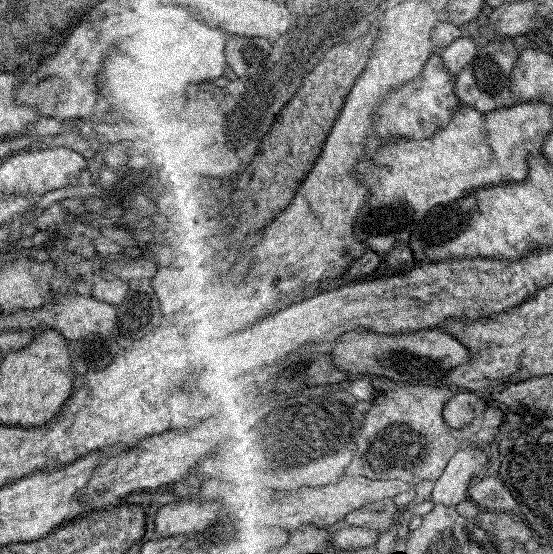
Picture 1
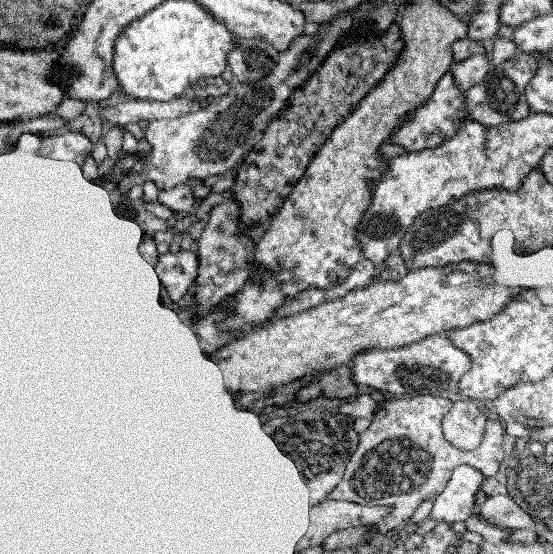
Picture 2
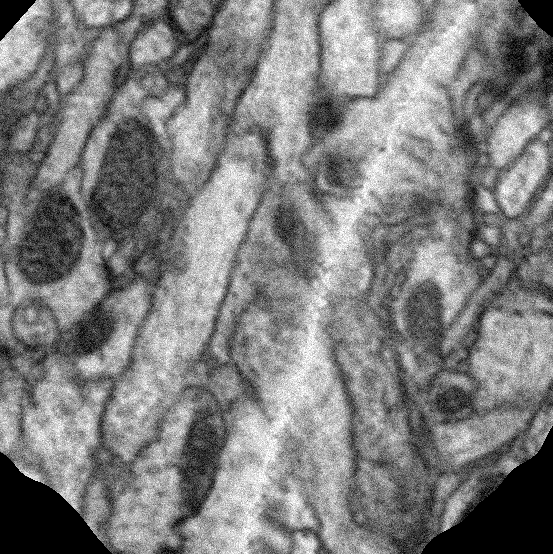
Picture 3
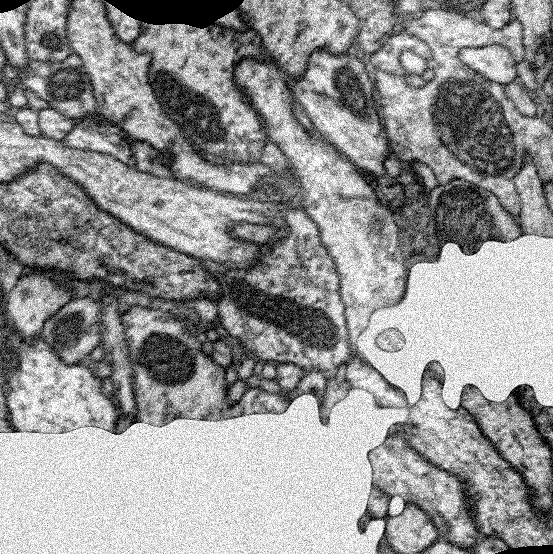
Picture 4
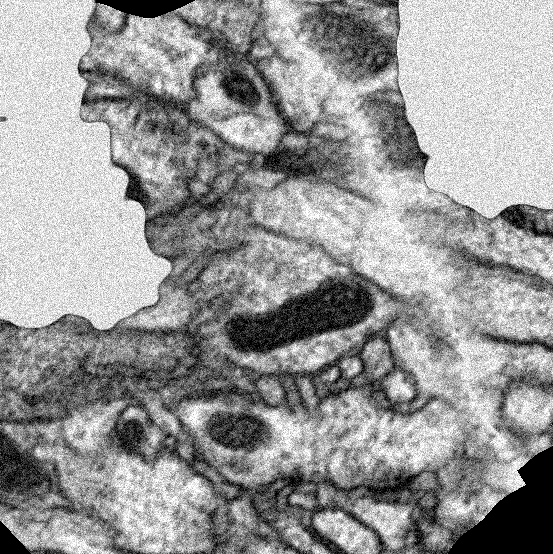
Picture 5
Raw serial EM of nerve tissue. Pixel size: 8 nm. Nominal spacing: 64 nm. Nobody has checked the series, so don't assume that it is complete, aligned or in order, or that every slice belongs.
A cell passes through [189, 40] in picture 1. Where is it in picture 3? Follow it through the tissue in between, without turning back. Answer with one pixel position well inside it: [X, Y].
[515, 360]

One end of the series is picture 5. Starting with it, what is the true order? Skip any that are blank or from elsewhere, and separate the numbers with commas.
5, 4, 3, 2, 1

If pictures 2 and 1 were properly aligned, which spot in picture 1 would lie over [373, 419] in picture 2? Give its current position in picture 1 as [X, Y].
[371, 403]

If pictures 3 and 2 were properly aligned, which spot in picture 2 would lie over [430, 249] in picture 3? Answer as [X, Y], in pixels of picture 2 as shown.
[162, 178]

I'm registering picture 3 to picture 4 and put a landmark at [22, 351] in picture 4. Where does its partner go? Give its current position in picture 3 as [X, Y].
[486, 425]

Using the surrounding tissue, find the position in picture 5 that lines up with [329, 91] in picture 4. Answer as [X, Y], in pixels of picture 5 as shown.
[227, 104]

